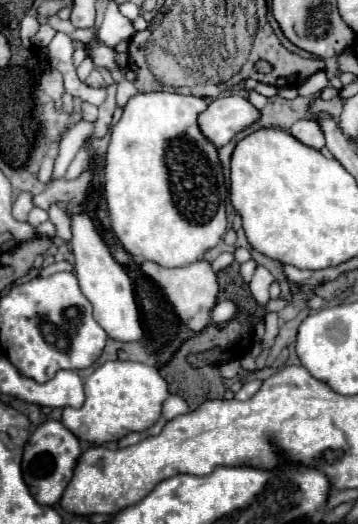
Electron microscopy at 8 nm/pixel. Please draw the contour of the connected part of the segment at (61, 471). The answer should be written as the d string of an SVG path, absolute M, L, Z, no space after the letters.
M45 420L35 428L29 442L25 444L21 470L23 470L23 480L25 480L31 496L39 504L53 506L61 500L61 494L73 476L73 468L75 468L79 454L81 454L81 442L77 440L77 436L71 430L67 430L63 426L63 422Z

